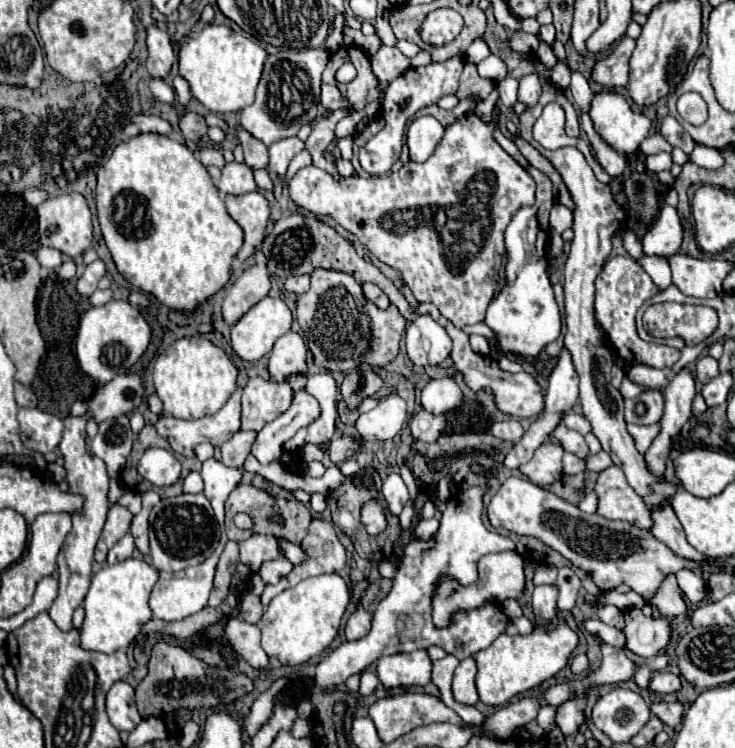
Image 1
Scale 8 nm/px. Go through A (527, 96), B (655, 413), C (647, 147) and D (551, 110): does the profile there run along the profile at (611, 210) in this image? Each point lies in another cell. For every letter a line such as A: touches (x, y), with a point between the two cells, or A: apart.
A: touches (538, 97)
B: touches (624, 415)
C: apart
D: touches (566, 145)

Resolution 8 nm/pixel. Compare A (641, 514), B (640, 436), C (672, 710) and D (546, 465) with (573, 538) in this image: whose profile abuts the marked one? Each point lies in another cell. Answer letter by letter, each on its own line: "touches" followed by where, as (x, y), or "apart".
A: touches (622, 520)
B: apart
C: apart
D: touches (532, 481)

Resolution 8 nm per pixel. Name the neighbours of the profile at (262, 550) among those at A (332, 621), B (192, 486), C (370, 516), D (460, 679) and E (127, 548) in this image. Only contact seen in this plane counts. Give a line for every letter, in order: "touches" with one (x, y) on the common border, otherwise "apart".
A: apart
B: apart
C: apart
D: apart
E: apart

